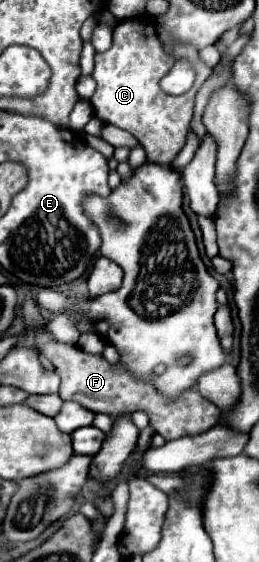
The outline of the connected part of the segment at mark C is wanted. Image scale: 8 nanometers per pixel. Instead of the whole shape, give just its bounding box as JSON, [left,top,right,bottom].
[90,16,212,163]

